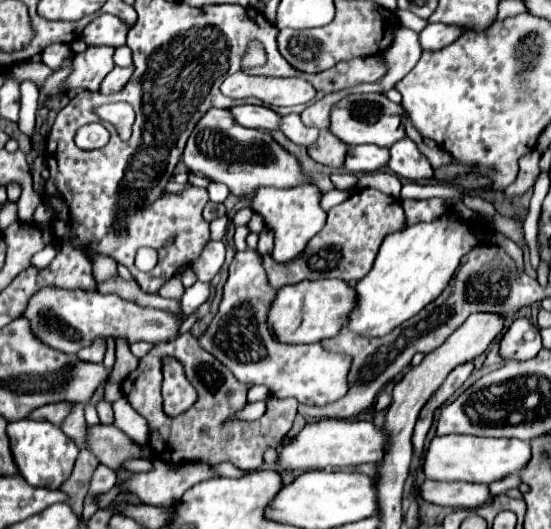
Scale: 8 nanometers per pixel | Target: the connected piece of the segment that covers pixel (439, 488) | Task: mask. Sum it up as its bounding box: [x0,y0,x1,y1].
[419,481,491,509]

